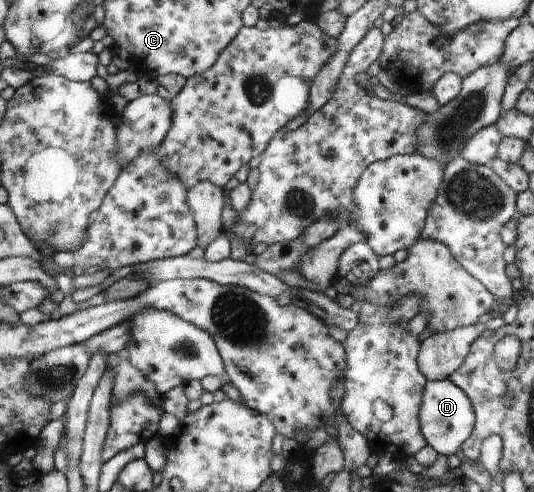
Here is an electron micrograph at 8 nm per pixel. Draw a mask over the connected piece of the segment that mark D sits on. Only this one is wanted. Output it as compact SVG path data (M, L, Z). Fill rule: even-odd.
M449 379L427 381L423 389L419 420L421 432L429 446L446 457L461 453L461 445L473 430L476 416L469 397Z

